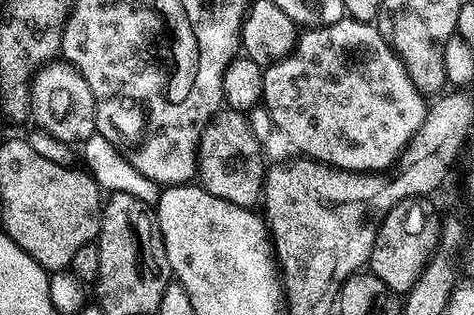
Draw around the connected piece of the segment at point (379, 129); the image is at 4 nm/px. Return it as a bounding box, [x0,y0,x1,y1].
[261,16,427,173]

